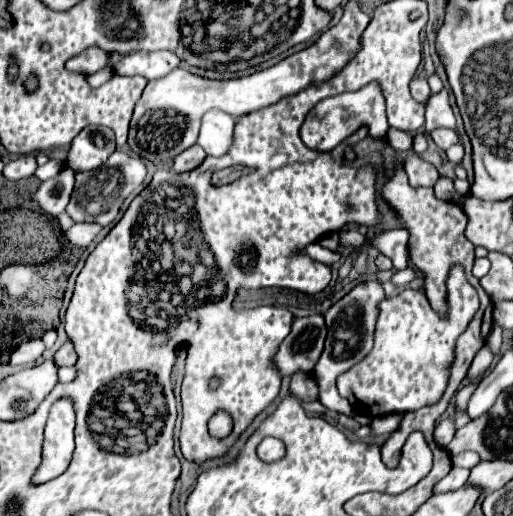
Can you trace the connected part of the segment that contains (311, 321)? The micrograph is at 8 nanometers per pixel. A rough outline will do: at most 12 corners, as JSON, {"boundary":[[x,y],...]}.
{"boundary":[[320,314],[294,318],[274,364],[310,372],[326,340]]}

